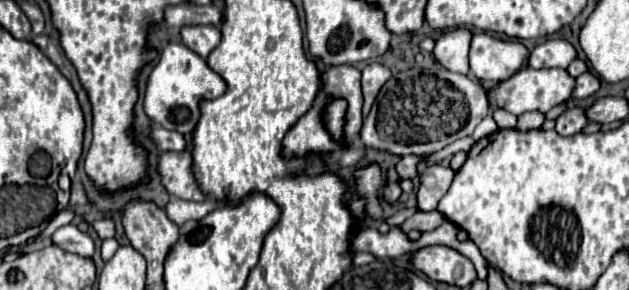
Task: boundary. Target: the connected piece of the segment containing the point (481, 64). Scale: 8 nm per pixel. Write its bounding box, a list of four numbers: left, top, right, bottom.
[469,33,527,81]

